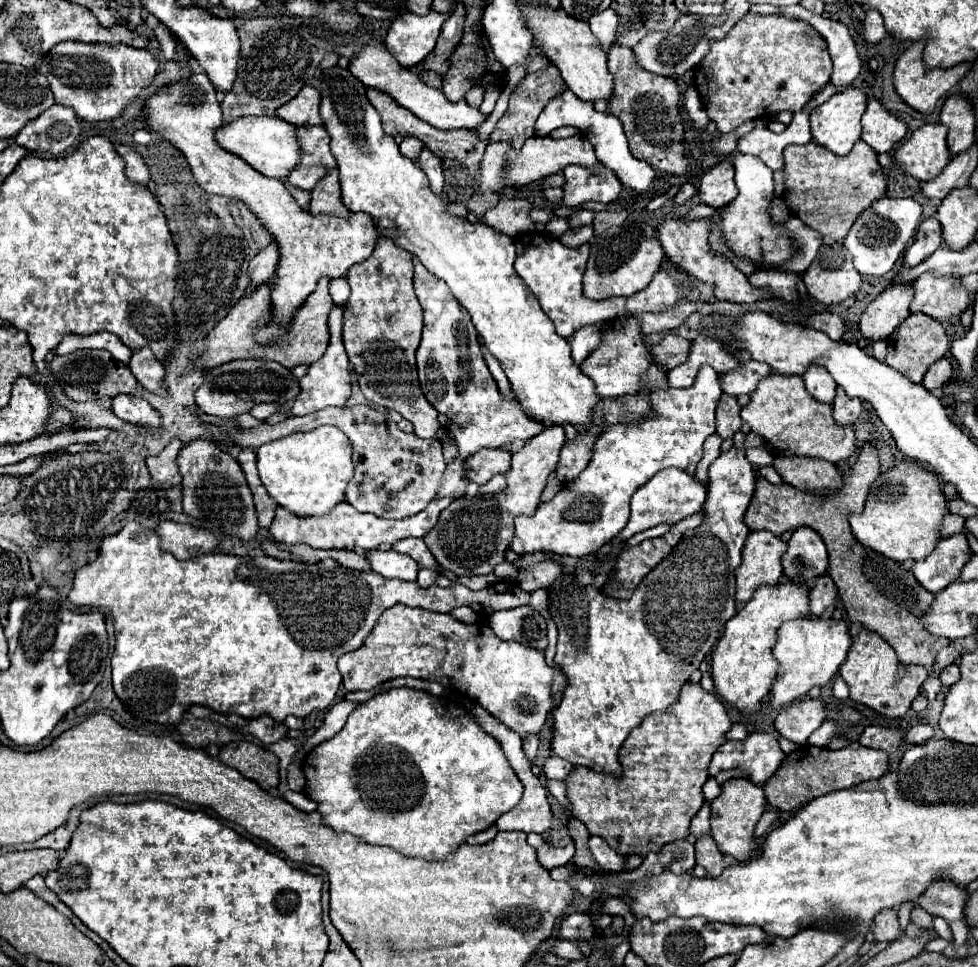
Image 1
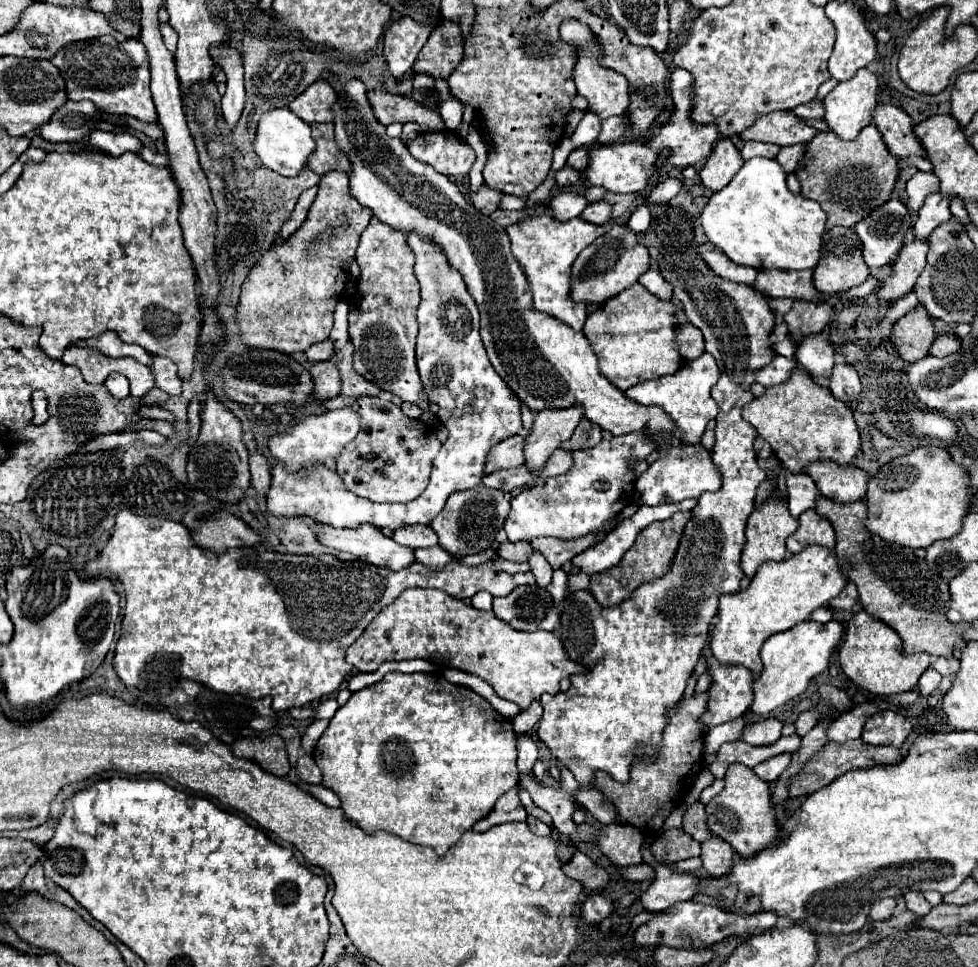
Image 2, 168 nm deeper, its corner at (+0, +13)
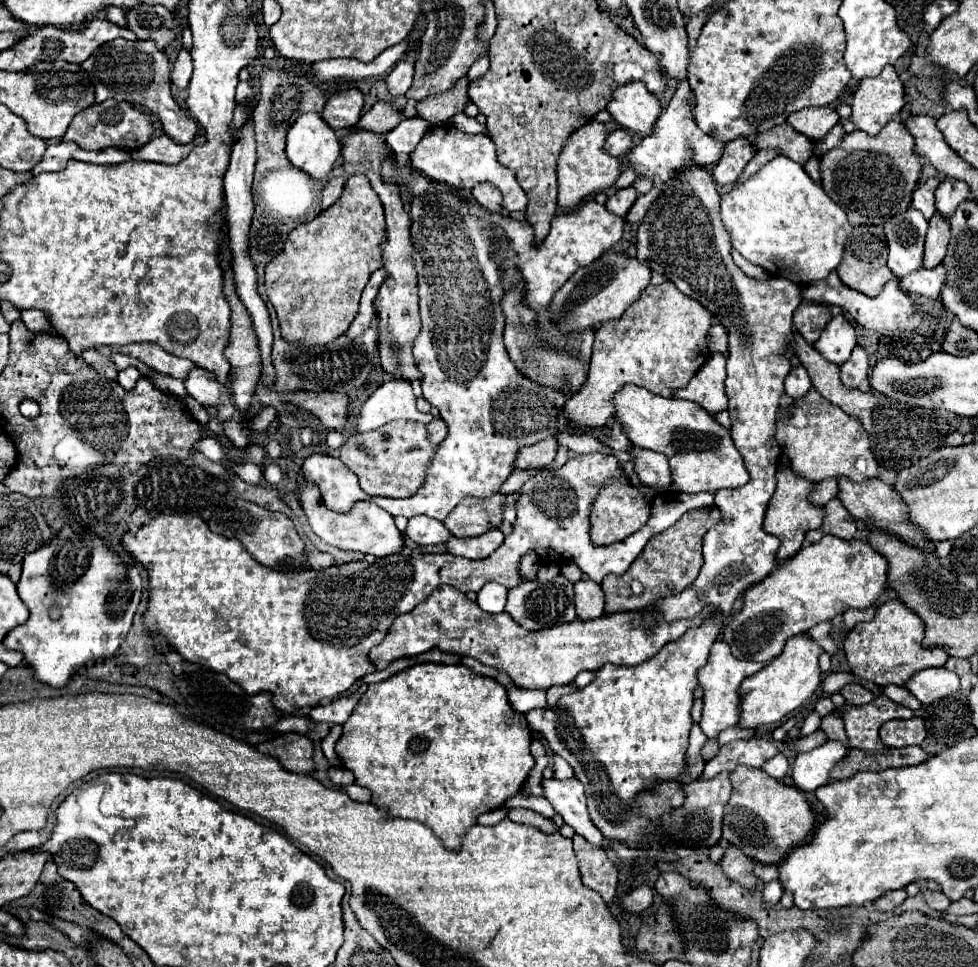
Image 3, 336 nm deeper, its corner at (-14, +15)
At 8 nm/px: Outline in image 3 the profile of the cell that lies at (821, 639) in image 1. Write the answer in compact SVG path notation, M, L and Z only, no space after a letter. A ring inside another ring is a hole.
M800 633L800 635L790 637L784 645L784 651L778 657L774 657L772 663L768 663L760 673L748 677L740 685L740 697L742 697L740 725L758 727L758 725L778 723L790 711L804 705L822 681L822 677L820 677L822 671L818 665L818 657L822 653L824 653L824 649L810 635Z

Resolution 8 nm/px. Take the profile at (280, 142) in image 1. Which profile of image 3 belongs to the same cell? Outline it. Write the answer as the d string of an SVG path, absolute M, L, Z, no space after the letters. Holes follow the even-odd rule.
M302 113L286 133L286 157L294 167L302 169L314 179L328 177L334 163L340 159L340 143L336 131L320 117L320 113Z

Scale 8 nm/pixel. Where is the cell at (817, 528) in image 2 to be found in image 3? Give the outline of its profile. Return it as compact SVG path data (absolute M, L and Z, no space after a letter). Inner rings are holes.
M832 499L830 503L824 505L824 523L822 523L822 527L816 529L816 531L808 531L806 539L810 543L816 543L826 533L834 535L834 537L840 537L840 539L854 539L854 533L856 533L854 517L846 511L846 507L838 499Z

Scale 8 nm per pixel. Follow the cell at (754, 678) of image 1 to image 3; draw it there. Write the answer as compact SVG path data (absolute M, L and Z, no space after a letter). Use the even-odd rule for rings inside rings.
M824 535L818 543L802 547L792 559L778 565L766 579L752 585L742 595L742 609L730 617L730 623L722 629L722 639L730 645L732 655L736 659L750 659L760 663L770 663L784 647L784 641L792 635L806 633L816 623L836 617L844 613L848 607L864 609L876 603L886 591L886 559L876 553L864 539L836 539L832 535Z

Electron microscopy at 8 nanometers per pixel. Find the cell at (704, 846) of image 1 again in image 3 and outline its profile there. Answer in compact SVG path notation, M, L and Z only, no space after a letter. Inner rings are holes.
M730 845L720 861L720 867L724 869L726 877L748 887L748 889L754 889L756 885L756 877L752 873L752 867L754 867L754 861L750 857L746 857L736 845Z

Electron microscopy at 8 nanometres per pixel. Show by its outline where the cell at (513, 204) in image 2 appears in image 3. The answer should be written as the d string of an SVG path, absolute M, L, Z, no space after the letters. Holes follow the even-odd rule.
M450 123L434 125L426 131L422 141L410 153L410 161L416 169L422 169L428 177L454 185L464 193L468 193L480 181L494 183L502 191L504 209L508 209L508 211L524 211L528 205L528 197L526 197L524 189L516 183L514 173L510 169L506 169L502 163L498 163L494 143L488 135L468 135Z

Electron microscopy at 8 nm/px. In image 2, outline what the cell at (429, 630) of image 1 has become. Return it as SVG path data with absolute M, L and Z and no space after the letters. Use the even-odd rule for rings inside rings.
M408 589L392 605L384 607L374 621L366 627L362 637L346 651L346 661L358 671L376 671L384 661L402 661L402 659L426 659L440 667L456 667L466 673L482 677L492 689L520 709L526 709L534 699L540 699L542 693L558 693L560 681L564 677L584 673L584 665L578 665L566 655L560 635L536 631L522 633L512 629L508 623L502 623L492 611L478 611L464 601L458 601L446 595L440 589Z

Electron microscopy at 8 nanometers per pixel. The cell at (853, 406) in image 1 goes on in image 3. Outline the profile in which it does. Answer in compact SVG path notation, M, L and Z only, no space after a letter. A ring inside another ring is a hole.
M856 347L850 359L840 365L840 377L848 389L860 389L868 381L868 357L862 347Z

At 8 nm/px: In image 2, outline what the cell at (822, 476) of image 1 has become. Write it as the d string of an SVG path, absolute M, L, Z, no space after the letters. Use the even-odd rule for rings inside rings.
M814 461L806 473L816 481L824 497L836 503L854 503L866 497L868 473L858 467L840 467L834 461Z

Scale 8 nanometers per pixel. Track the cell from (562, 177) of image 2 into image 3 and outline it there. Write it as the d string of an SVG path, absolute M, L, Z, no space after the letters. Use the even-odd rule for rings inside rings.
M590 121L582 129L576 129L572 137L568 139L566 147L560 153L558 159L558 205L560 207L576 207L584 197L596 195L600 191L610 189L616 183L616 177L620 175L620 161L616 157L610 157L602 145L608 131L602 123Z

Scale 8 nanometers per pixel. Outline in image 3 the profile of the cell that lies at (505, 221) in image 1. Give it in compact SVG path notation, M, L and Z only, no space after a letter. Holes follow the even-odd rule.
M480 183L472 189L472 197L486 207L490 213L500 213L502 211L502 193L496 185L492 183Z

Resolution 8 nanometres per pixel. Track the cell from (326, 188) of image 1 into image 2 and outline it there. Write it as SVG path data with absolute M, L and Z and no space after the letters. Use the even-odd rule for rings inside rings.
M330 171L322 175L320 191L304 225L290 239L274 243L242 285L236 309L242 339L248 347L296 353L328 339L334 325L334 307L350 283L350 263L356 257L360 233L370 219L372 211L362 207L348 191L348 173ZM334 227L348 229L334 233Z

